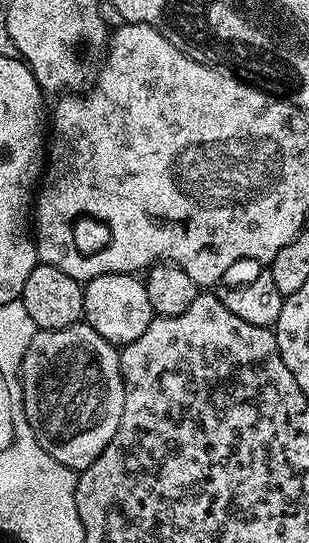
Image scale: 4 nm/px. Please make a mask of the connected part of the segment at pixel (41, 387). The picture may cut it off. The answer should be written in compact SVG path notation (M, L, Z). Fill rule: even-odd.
M85 321L74 323L68 329L56 329L55 331L35 330L32 341L24 353L20 378L22 380L22 404L24 405L28 425L36 437L36 441L40 441L40 445L44 450L52 457L56 457L56 461L60 461L60 465L68 465L75 473L80 473L85 467L92 465L92 461L96 461L96 457L100 457L100 453L104 453L108 441L112 441L112 437L116 437L116 429L120 425L120 417L124 413L122 366L118 364L118 356L119 352L116 350L115 344L110 343L104 337L100 337L100 333L96 333L96 329L92 329Z

